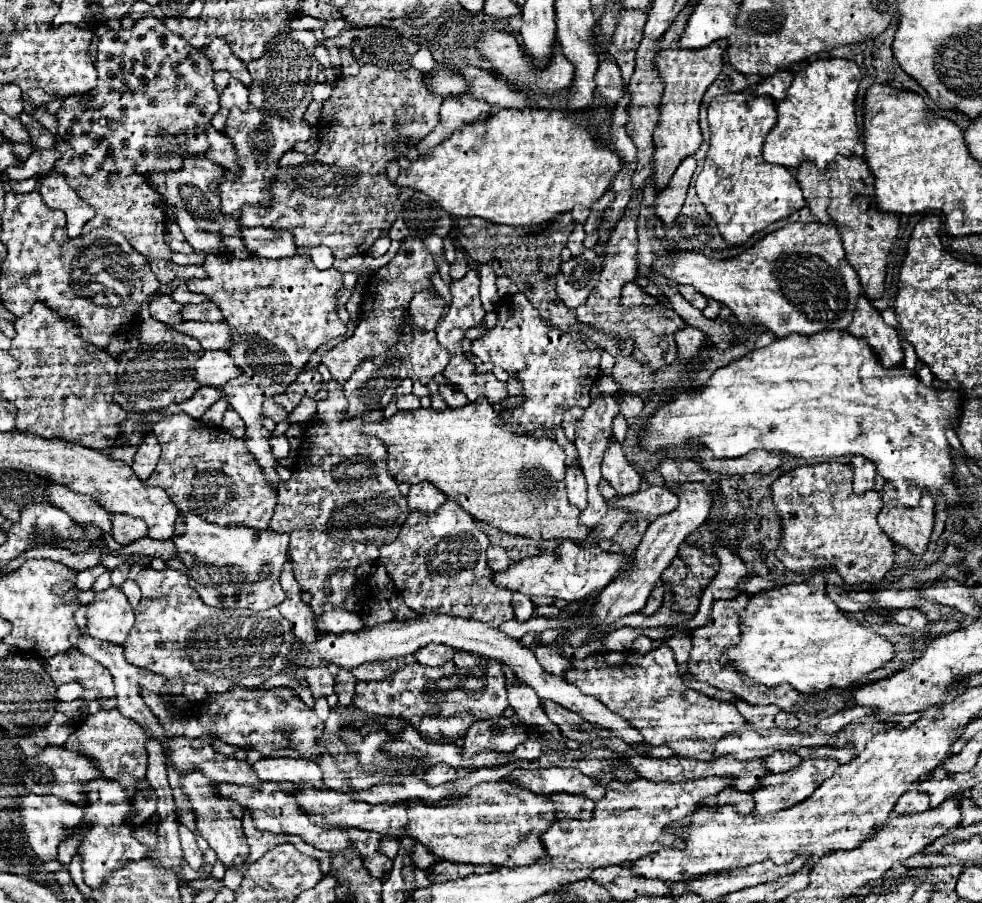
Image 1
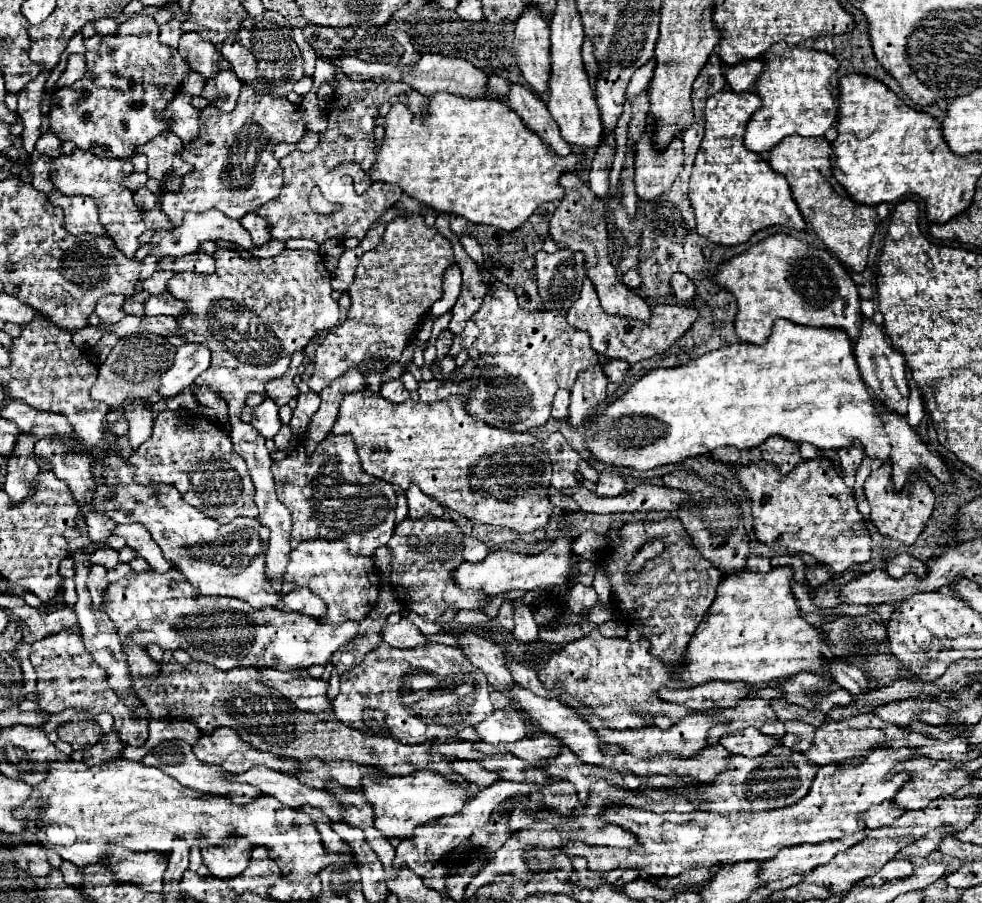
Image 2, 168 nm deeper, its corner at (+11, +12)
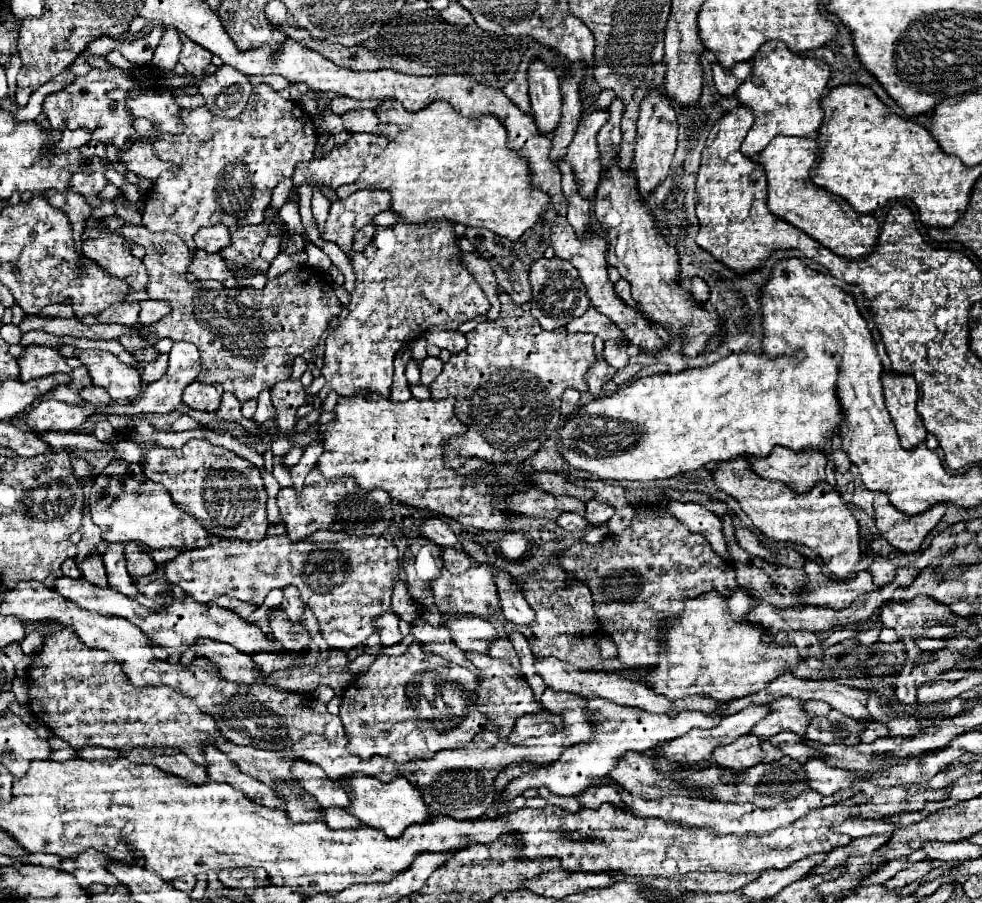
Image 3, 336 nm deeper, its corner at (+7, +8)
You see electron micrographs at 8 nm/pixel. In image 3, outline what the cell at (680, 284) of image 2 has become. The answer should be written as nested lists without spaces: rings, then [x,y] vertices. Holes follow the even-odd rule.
[[[685,277],[679,281],[679,285],[689,291],[699,303],[705,303],[709,299],[709,287],[701,277]]]

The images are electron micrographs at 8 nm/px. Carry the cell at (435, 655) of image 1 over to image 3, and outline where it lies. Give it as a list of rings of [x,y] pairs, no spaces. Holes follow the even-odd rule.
[[[387,611],[385,615],[379,615],[375,619],[375,629],[379,631],[379,643],[381,643],[381,647],[397,645],[399,639],[401,639],[399,617],[393,611]]]

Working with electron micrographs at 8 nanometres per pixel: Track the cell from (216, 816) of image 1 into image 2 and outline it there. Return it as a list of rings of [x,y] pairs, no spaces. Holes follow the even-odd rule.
[[[225,839],[223,845],[205,847],[201,855],[213,877],[235,877],[245,871],[251,851],[247,839]]]

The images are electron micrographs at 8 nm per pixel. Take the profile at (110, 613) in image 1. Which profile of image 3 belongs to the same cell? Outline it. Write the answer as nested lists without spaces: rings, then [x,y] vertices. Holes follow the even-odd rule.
[[[91,551],[81,563],[79,563],[79,569],[85,569],[85,579],[93,585],[97,585],[100,588],[107,588],[107,574],[105,567],[103,567],[103,559],[101,559],[101,553],[97,551]]]

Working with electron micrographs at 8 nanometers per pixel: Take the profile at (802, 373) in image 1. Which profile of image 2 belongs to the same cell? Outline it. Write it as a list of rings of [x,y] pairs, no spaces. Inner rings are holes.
[[[777,319],[769,339],[761,345],[737,343],[671,369],[653,369],[633,383],[621,399],[611,403],[607,409],[599,409],[597,415],[585,423],[583,435],[585,445],[595,459],[607,465],[633,467],[637,471],[677,463],[693,455],[705,455],[705,451],[725,445],[737,449],[759,447],[773,435],[795,443],[811,443],[819,449],[841,449],[859,443],[863,445],[865,455],[881,465],[889,461],[891,453],[885,425],[879,423],[879,411],[883,409],[883,403],[871,395],[869,385],[861,379],[853,355],[853,343],[845,331],[805,327],[787,319]],[[653,433],[665,435],[653,441]]]

